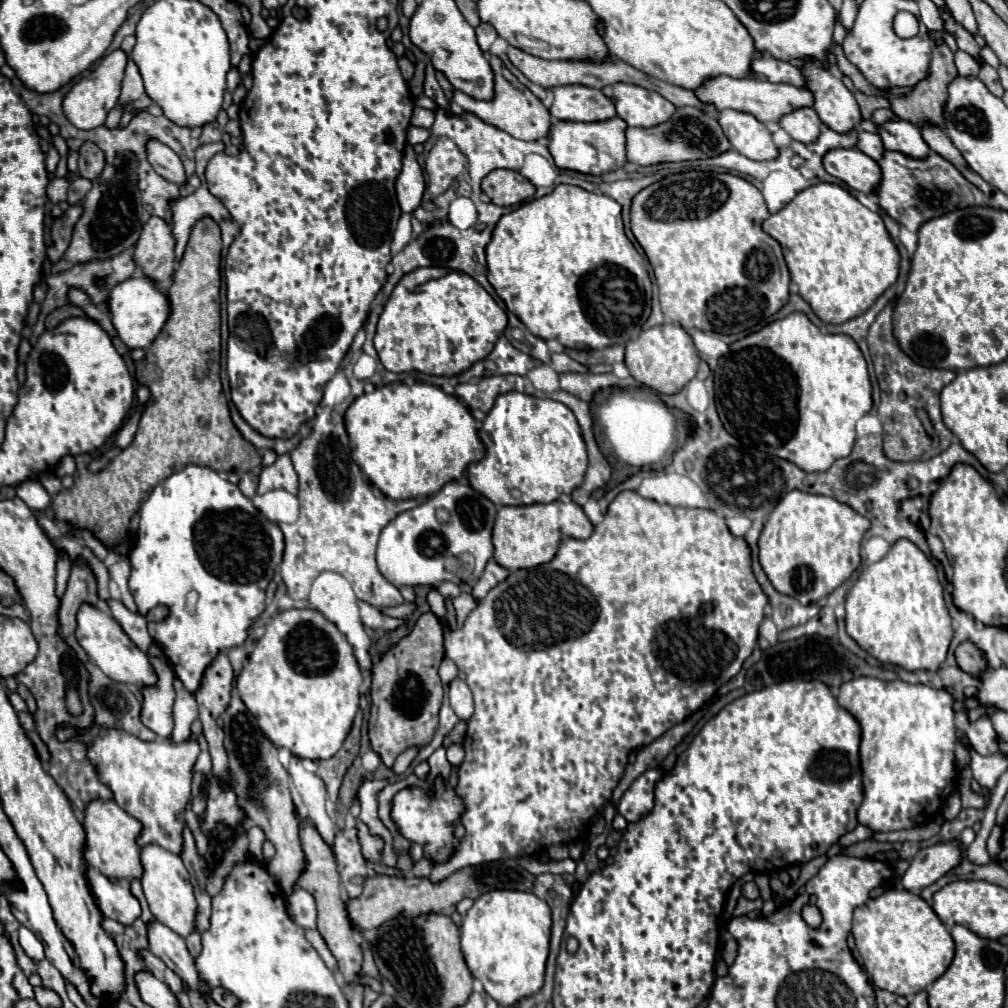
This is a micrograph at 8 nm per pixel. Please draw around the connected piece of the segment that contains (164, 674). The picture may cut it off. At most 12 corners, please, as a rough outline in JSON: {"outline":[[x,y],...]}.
{"outline":[[150,656],[156,684],[142,686],[140,720],[156,736],[174,728],[174,670]]}

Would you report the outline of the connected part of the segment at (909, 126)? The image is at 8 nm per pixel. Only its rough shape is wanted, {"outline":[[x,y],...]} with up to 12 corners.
{"outline":[[906,120],[878,126],[886,150],[926,156],[920,128]]}

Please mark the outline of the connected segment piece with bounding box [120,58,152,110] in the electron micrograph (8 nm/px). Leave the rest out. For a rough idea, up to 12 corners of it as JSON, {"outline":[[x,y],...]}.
{"outline":[[132,58],[124,70],[120,102],[124,110],[146,108],[142,76]]}

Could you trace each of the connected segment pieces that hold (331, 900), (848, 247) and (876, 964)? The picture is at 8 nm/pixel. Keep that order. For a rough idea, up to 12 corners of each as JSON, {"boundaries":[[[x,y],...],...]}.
{"boundaries":[[[300,816],[306,866],[294,890],[316,898],[318,930],[344,978],[362,952],[344,912],[332,848]],[[820,182],[764,220],[824,322],[898,278],[878,212]],[[922,896],[856,908],[852,934],[878,988],[908,998],[956,948]]]}

